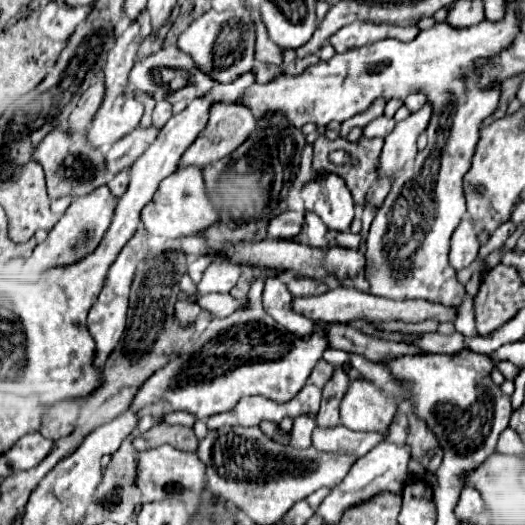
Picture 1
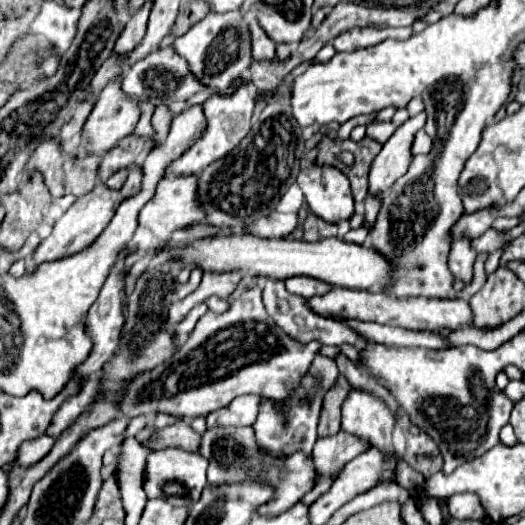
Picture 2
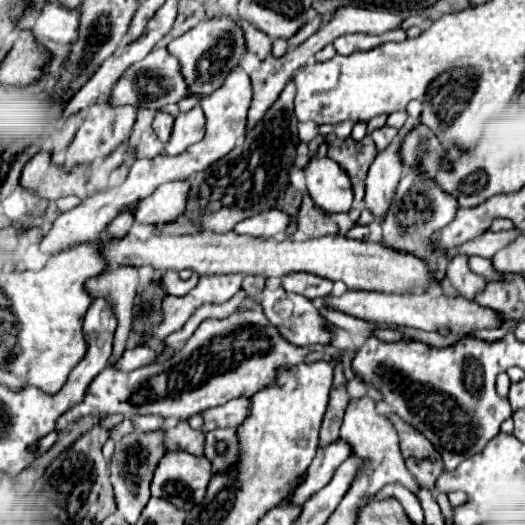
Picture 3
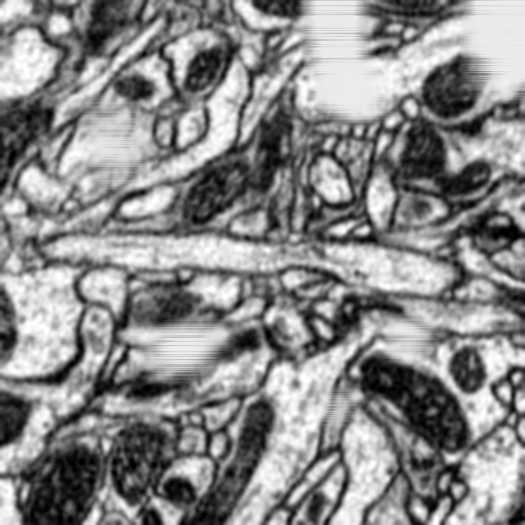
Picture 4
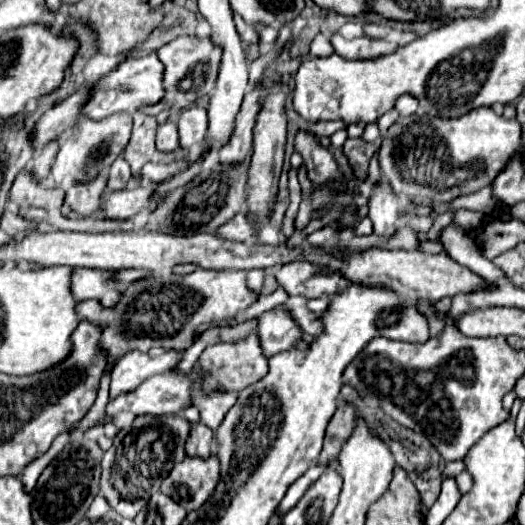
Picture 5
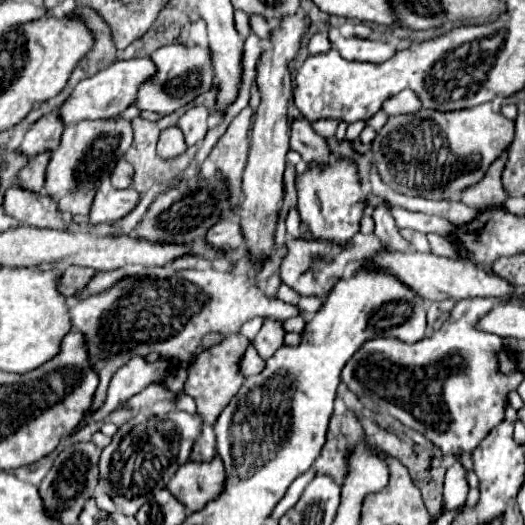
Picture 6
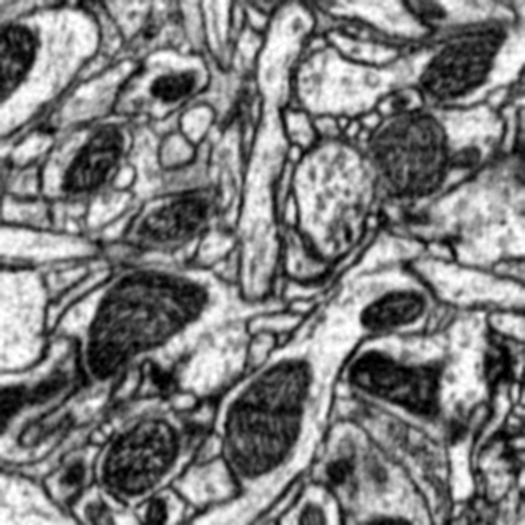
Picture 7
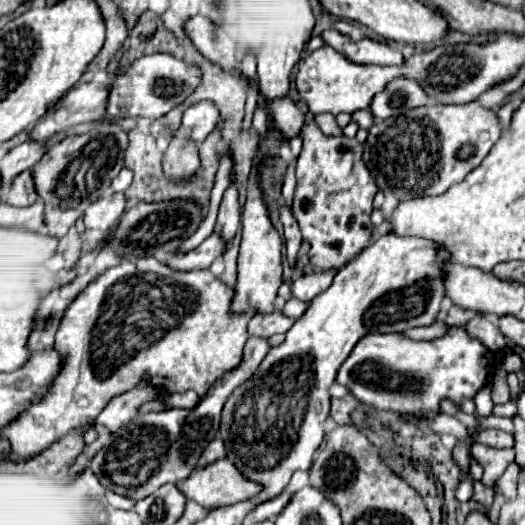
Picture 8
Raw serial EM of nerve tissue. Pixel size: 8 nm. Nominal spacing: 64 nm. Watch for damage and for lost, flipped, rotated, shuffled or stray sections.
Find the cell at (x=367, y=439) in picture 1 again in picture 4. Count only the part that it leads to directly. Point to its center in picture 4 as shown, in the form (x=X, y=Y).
(x=318, y=472)

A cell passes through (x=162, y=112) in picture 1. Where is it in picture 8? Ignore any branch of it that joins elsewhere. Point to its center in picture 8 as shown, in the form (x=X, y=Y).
(x=182, y=161)

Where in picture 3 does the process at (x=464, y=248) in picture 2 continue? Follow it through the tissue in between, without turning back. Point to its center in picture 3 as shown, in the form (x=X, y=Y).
(x=469, y=285)

